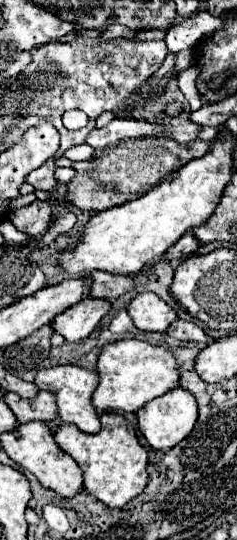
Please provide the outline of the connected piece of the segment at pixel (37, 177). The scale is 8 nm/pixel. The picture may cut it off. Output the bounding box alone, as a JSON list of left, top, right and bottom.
[25,159,57,191]

